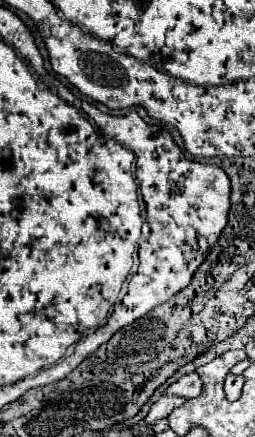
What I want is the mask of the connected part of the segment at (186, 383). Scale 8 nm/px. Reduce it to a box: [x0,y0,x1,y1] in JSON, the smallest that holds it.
[167,372,201,398]

